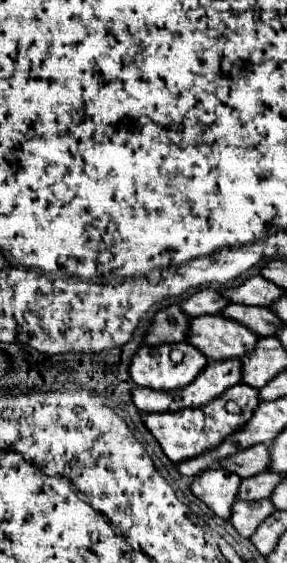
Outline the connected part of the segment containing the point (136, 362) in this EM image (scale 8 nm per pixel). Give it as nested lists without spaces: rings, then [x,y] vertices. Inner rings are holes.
[[[187,341],[183,343],[175,343],[175,345],[157,345],[157,347],[145,347],[141,345],[137,349],[137,353],[131,359],[129,365],[129,375],[133,379],[135,385],[139,387],[151,387],[151,389],[163,389],[163,391],[171,391],[171,389],[181,389],[185,385],[189,385],[199,373],[201,369],[207,365],[207,359],[203,353],[199,353],[195,347],[191,347]],[[171,349],[179,349],[183,353],[183,361],[181,363],[173,363],[169,359],[169,351]]]

